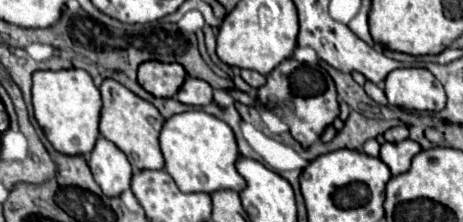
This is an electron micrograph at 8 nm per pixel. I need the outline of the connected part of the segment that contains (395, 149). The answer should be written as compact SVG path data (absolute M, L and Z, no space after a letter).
M402 140L402 142L386 142L380 148L380 160L392 170L392 174L402 174L410 168L412 158L422 150L422 146L414 140Z

